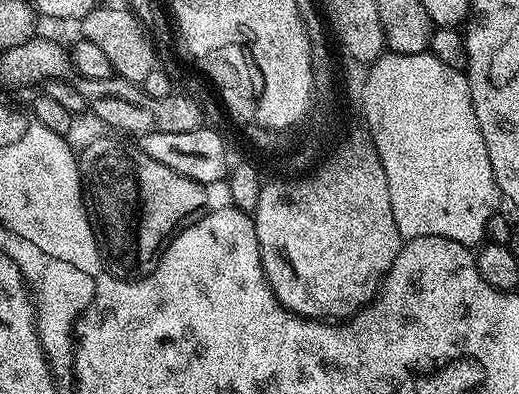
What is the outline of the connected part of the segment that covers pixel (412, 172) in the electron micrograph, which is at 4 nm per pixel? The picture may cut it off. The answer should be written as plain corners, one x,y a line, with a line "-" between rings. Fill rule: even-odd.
387,51
382,57
371,62
362,94
366,98
366,104
361,109
361,115
367,120
368,127
366,126
366,128
369,130
369,136
377,155
381,159
381,167
385,167
385,179
389,183
389,203
393,203
393,219
397,219
399,234
405,239
440,237
441,239
453,239
468,247
478,246
486,238
489,219
500,208
501,194
495,182
493,167
489,163
489,151
485,151
485,139
481,139
481,127
477,123
477,115
473,111
473,99
469,91
466,72
449,67
449,63
441,63
441,59
437,59
429,51
417,55
401,55

